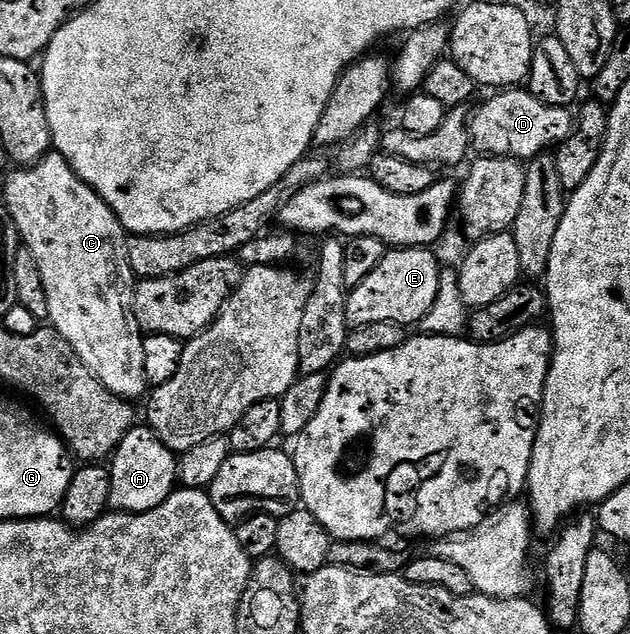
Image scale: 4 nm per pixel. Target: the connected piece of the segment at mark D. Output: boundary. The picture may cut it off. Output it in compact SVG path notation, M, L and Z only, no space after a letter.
M500 89L470 115L470 143L480 155L509 155L531 161L570 137L574 115L567 107L546 105L527 89Z

